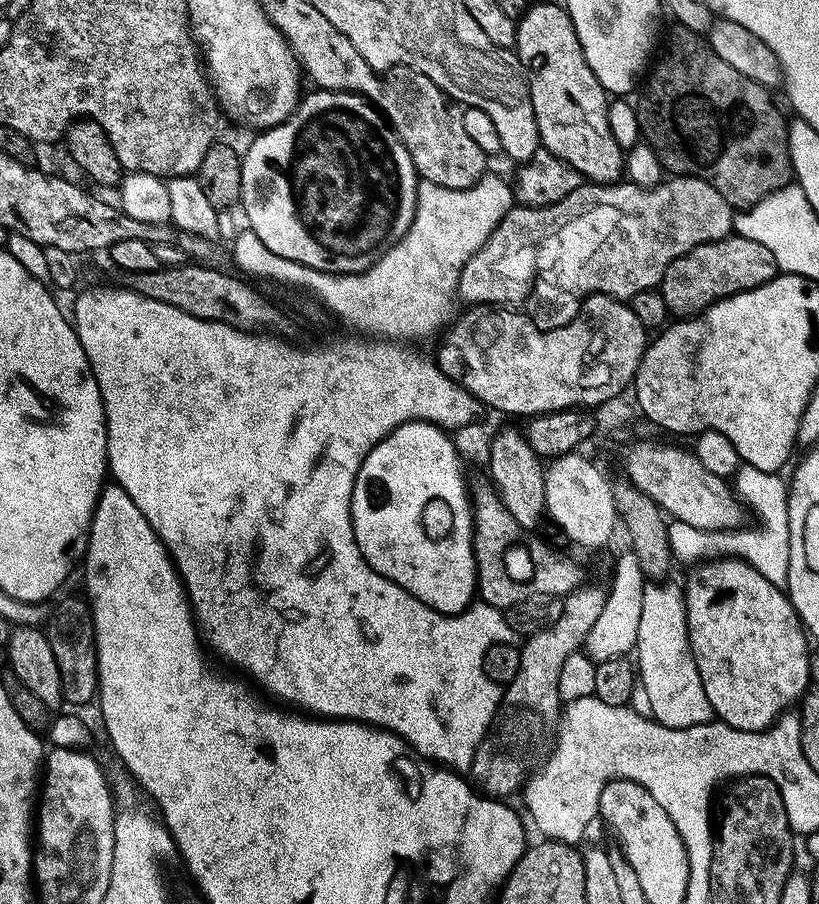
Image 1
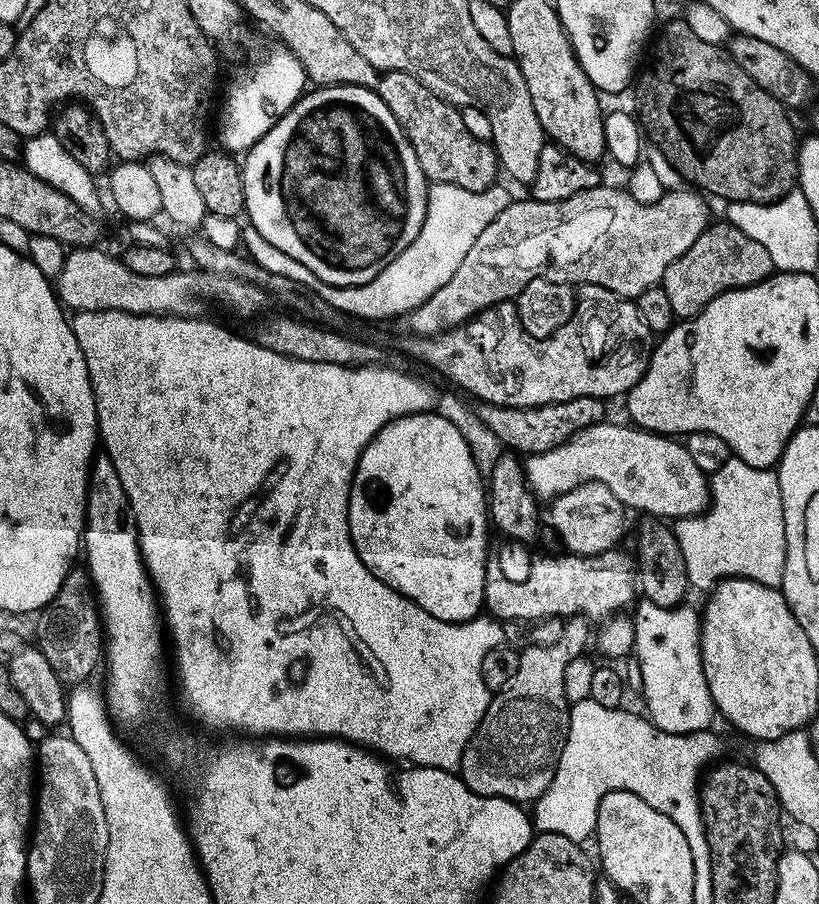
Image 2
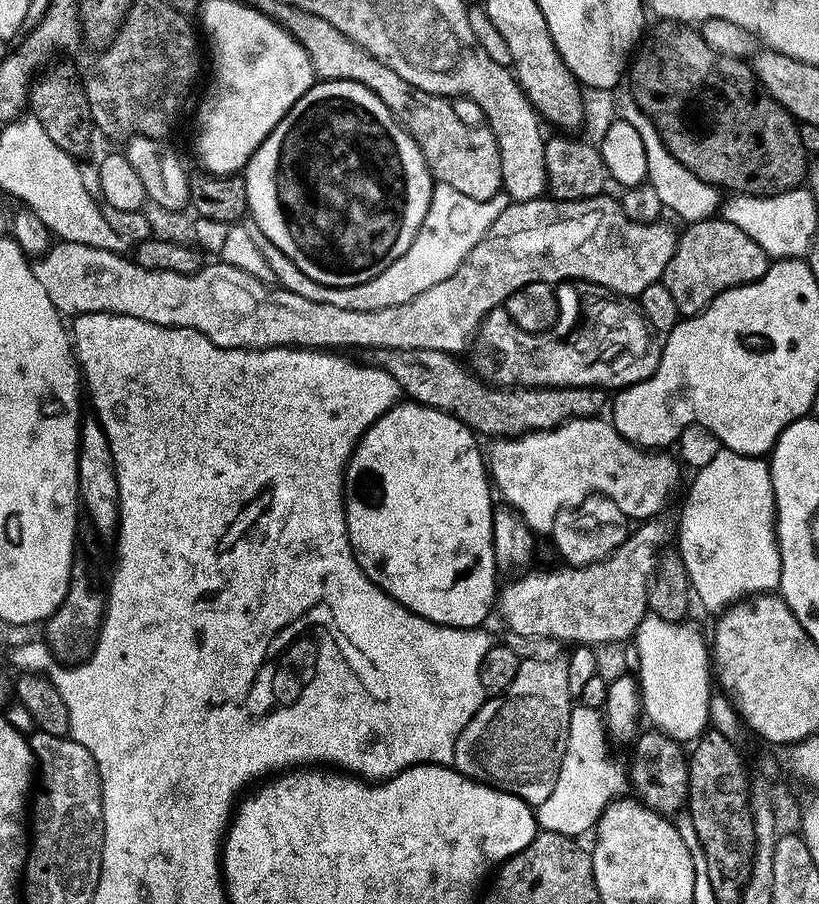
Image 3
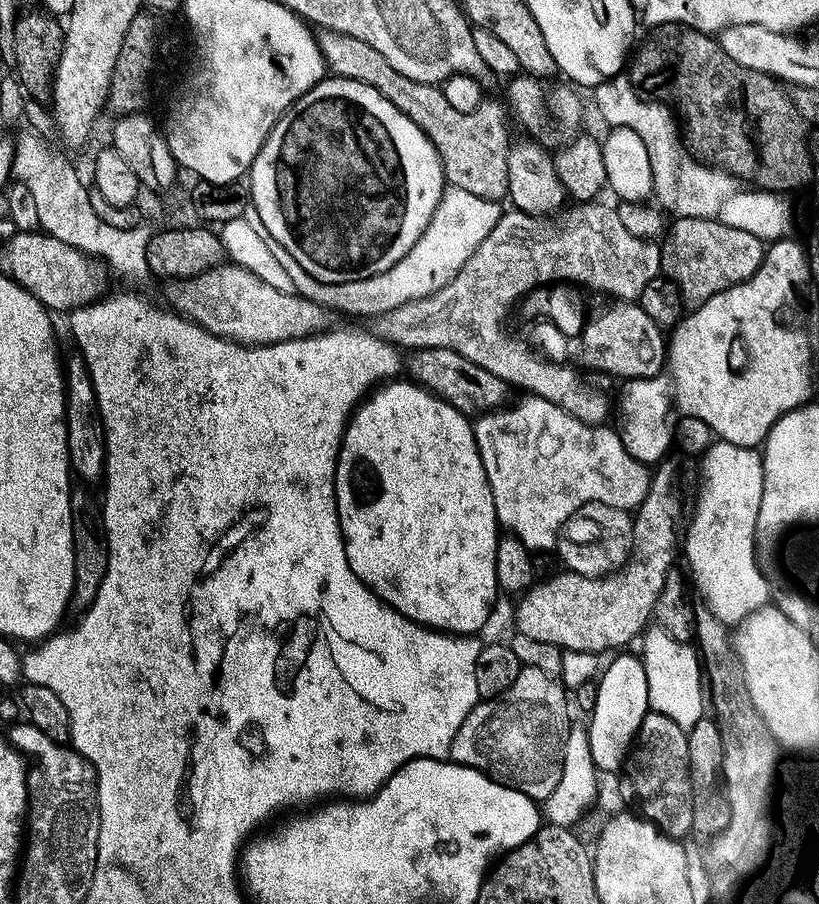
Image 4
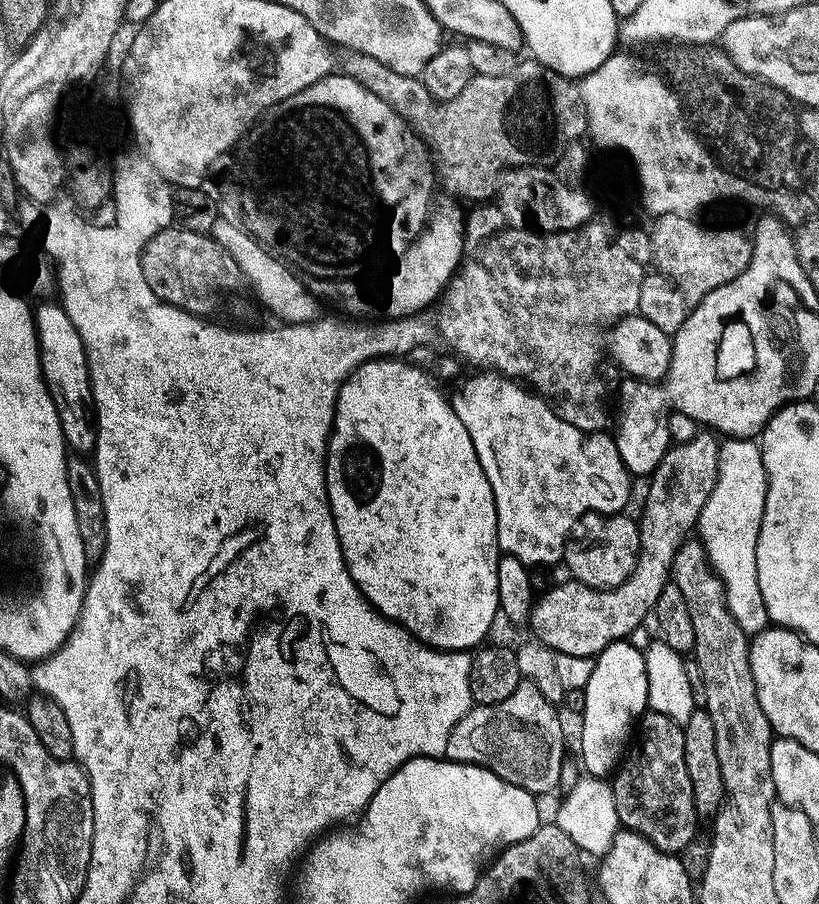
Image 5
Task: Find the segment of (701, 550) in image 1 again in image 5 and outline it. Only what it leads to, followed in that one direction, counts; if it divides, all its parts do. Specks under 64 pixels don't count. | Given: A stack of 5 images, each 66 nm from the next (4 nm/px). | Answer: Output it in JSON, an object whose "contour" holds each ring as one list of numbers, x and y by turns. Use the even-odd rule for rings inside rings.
{"contour":[[752,438,725,439,718,454,718,478,700,515,698,539,704,545,704,553,716,577,724,584,730,614,734,614,738,626,749,634,761,632,770,624,762,590,758,590,756,565,756,547,767,493,768,479,759,443]]}

